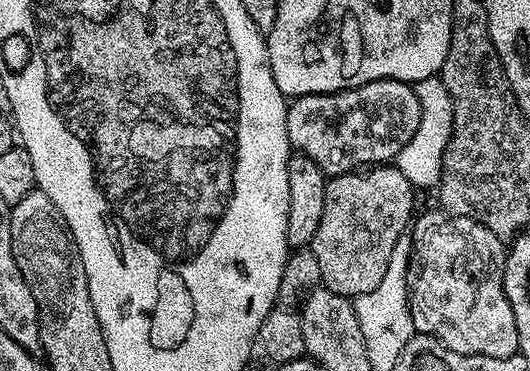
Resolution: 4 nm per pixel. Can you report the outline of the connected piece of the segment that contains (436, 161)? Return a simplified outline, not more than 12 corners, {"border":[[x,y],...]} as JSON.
{"border":[[441,75],[413,85],[420,126],[396,157],[415,190],[437,189],[454,125]]}

